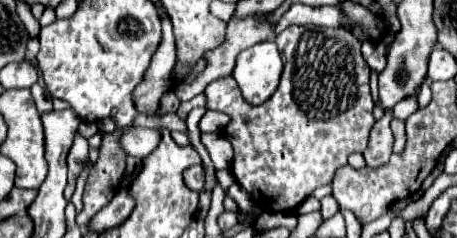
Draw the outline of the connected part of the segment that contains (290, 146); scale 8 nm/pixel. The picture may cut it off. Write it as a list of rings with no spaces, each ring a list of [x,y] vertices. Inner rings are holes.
[[[292,25],[276,37],[276,45],[282,53],[284,71],[276,93],[270,101],[252,107],[244,101],[236,81],[232,77],[210,83],[204,91],[206,109],[222,111],[230,115],[230,123],[222,129],[222,135],[232,143],[232,175],[238,185],[248,191],[256,207],[262,211],[282,211],[298,207],[316,187],[332,181],[336,169],[346,165],[350,153],[362,153],[368,143],[372,125],[376,123],[370,97],[370,67],[360,53],[360,41],[348,29],[328,29],[316,25]]]

